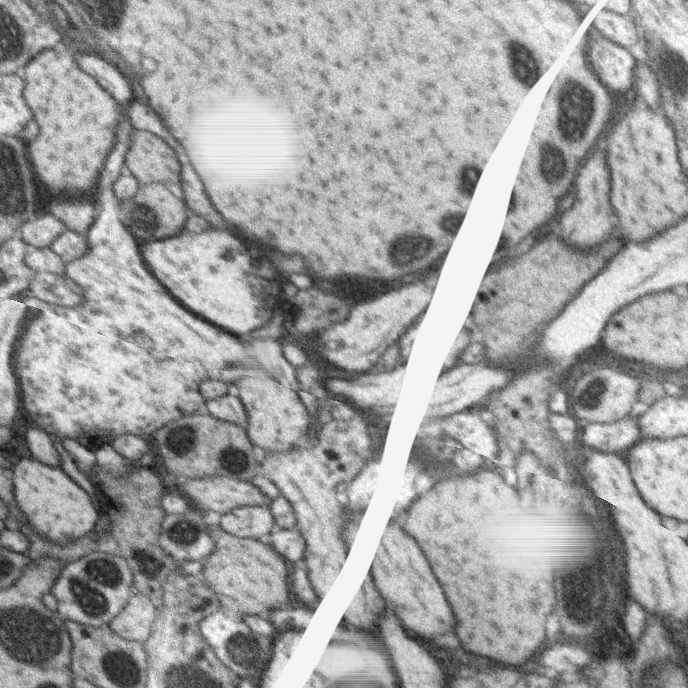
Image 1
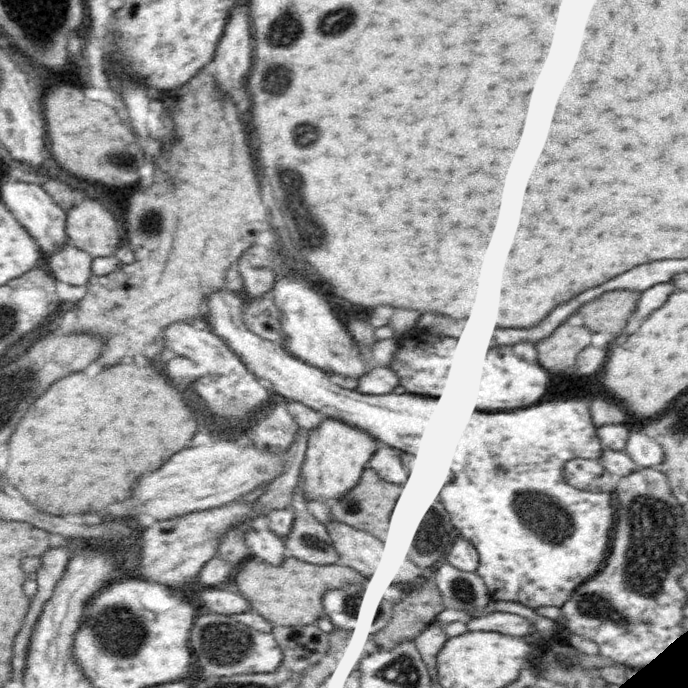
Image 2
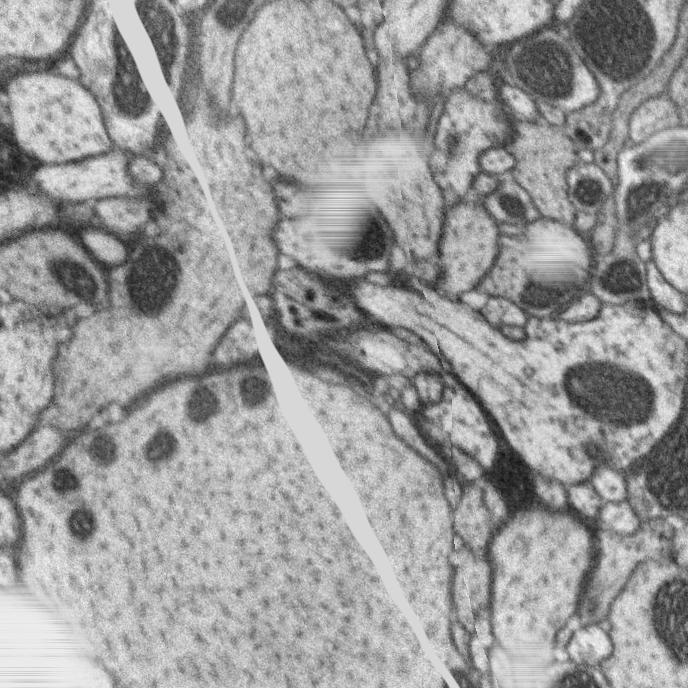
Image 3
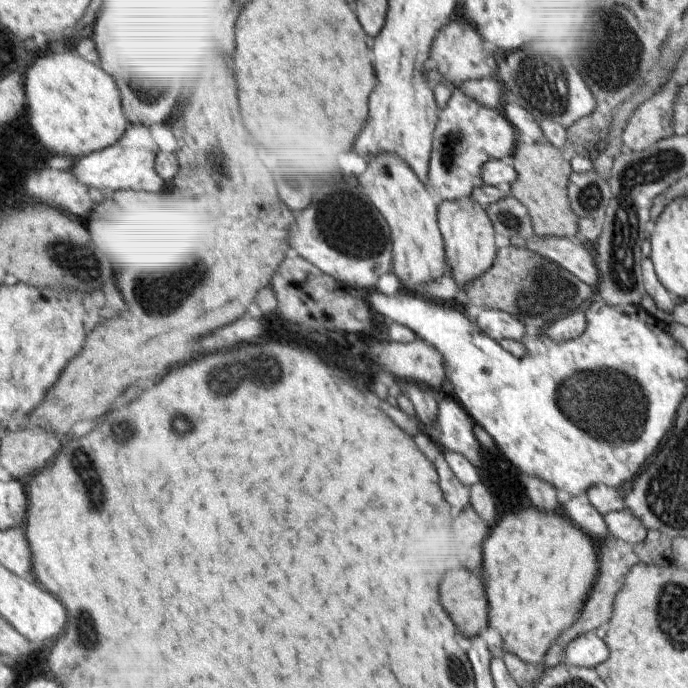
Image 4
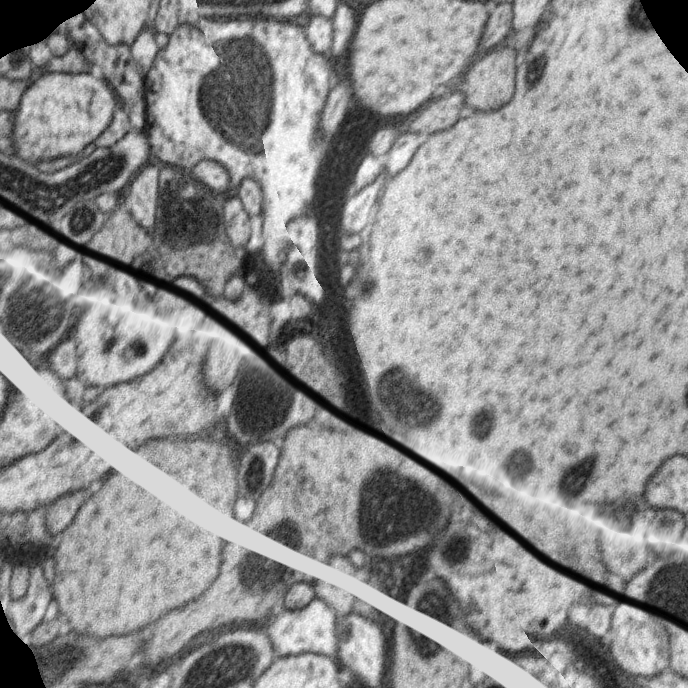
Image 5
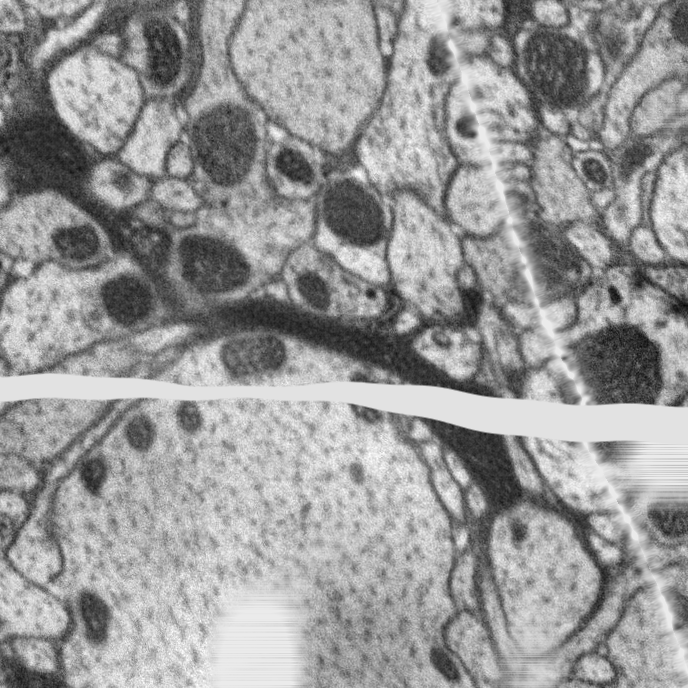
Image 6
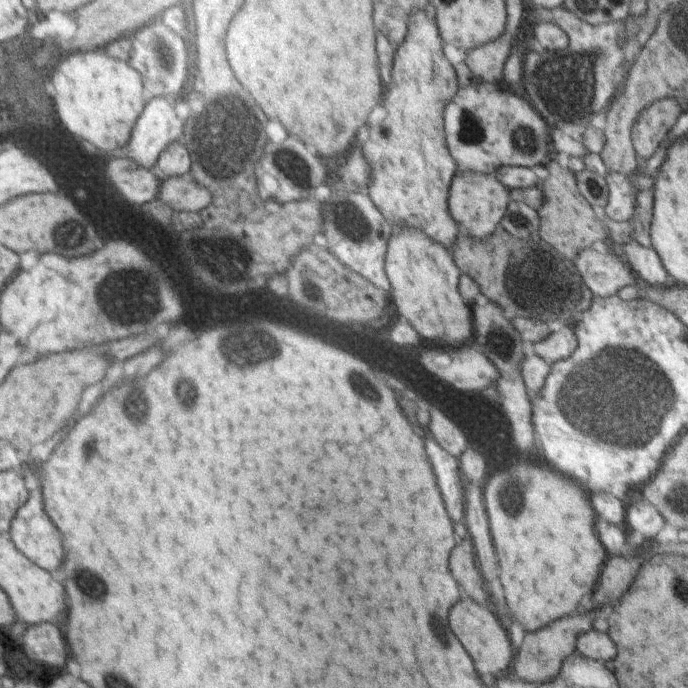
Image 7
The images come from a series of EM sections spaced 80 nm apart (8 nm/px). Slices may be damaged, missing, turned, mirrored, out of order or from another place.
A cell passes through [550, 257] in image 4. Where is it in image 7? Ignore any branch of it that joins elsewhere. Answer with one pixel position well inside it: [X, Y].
[605, 273]

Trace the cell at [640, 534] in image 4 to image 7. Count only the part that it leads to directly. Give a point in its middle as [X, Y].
[642, 517]

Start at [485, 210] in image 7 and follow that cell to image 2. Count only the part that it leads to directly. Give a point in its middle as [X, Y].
[337, 455]

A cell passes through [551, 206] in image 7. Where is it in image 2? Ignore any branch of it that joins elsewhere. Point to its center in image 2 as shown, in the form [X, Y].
[291, 594]

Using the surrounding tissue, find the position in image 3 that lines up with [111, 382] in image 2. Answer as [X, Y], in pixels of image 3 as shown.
[256, 144]

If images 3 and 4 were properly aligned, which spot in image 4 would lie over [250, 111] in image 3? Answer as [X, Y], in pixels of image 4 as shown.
[244, 106]

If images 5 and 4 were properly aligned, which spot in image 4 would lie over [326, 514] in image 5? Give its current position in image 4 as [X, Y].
[220, 216]

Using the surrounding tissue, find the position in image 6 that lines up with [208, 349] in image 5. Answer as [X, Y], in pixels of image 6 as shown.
[419, 184]

